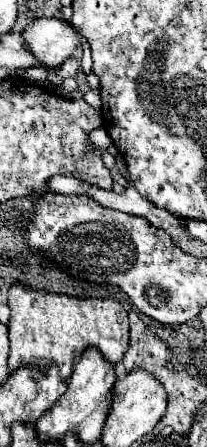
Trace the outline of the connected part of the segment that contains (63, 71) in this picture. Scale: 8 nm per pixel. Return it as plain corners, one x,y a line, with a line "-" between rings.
67,58
67,62
63,62
59,68
55,68
55,72
63,78
75,78
77,68
79,68
79,62
75,58

